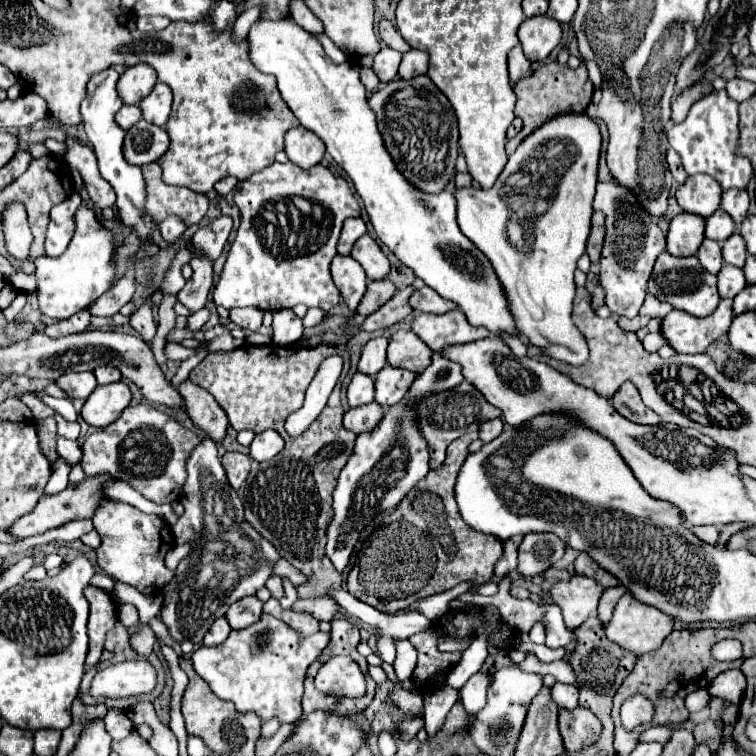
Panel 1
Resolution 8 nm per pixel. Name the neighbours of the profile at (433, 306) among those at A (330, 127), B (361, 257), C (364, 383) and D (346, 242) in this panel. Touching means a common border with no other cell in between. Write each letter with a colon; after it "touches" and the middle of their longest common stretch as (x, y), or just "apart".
A: touches (442, 296)
B: apart
C: apart
D: apart

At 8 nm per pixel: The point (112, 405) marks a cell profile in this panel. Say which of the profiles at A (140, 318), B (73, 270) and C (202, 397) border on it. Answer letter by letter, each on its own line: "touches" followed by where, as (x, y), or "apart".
A: apart
B: apart
C: apart

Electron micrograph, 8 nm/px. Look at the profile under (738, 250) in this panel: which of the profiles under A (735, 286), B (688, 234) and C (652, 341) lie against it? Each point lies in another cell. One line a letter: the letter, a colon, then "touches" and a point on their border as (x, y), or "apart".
A: touches (732, 265)
B: apart
C: apart

